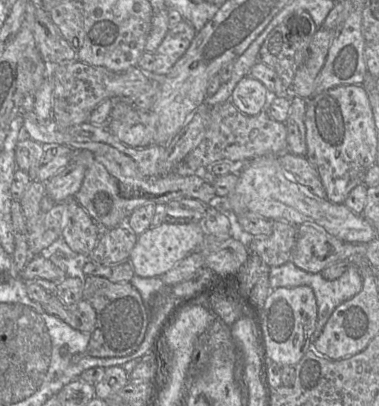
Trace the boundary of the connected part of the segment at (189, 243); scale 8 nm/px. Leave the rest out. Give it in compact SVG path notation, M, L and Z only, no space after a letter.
M198 221L163 222L138 235L136 244L131 251L129 262L133 265L135 274L140 277L162 277L178 262L198 250L203 239L204 233Z

